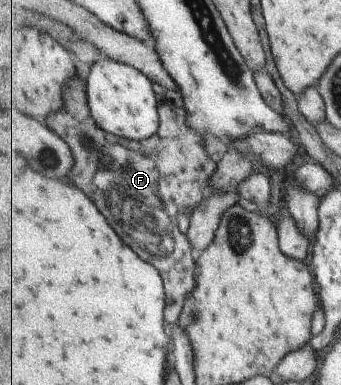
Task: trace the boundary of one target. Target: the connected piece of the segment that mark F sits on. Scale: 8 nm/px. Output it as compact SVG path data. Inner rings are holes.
M78 75L64 86L65 109L73 116L73 120L69 120L67 142L73 146L76 159L76 166L67 174L67 180L83 190L91 202L97 202L99 212L111 226L117 226L128 246L160 271L167 300L166 322L179 325L187 298L196 290L196 254L189 234L181 230L181 214L191 216L205 200L218 164L209 156L209 146L205 146L203 134L189 125L188 111L181 102L161 102L160 130L154 137L138 142L114 136L95 123L88 106L87 90L87 80Z

